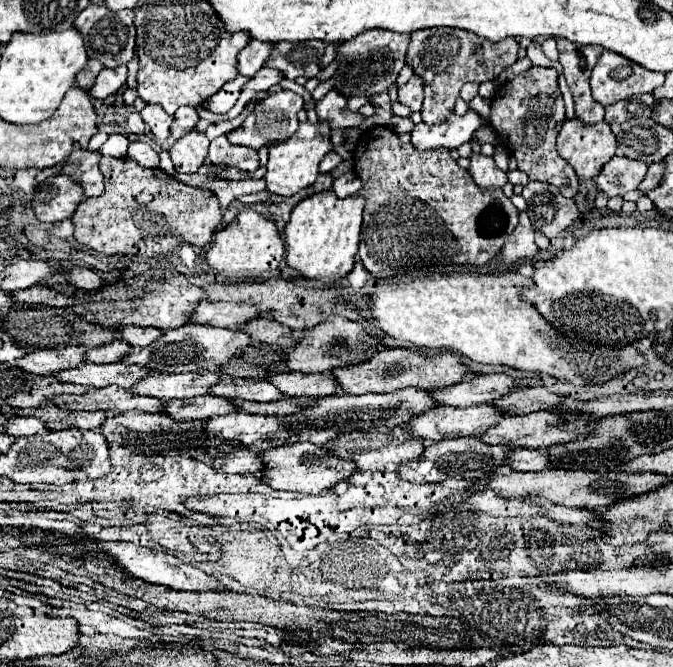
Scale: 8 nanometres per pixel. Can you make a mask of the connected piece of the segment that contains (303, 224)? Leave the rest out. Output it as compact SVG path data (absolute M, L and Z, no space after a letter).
M324 190L306 196L292 208L290 222L284 228L286 262L300 276L322 280L330 286L336 278L346 276L356 260L364 200L360 194L338 198L334 190Z

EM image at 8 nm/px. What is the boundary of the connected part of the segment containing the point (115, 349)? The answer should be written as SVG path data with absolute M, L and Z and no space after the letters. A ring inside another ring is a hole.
M116 340L112 344L106 344L106 346L88 350L86 356L88 356L88 362L102 364L102 362L120 362L120 360L124 360L132 352L134 352L134 346L132 344L126 344L122 340Z

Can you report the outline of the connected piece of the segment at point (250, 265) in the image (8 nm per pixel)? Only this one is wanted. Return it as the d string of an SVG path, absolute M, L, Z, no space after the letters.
M244 208L226 228L214 234L206 250L206 260L218 274L222 274L230 282L240 280L260 280L268 272L276 270L284 254L284 240L278 234L278 228L266 216L254 212L252 208Z

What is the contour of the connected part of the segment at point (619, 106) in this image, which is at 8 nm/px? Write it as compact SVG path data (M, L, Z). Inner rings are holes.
M620 100L620 102L614 102L612 106L606 108L606 122L610 124L622 124L628 120L628 106L630 106L630 100Z

